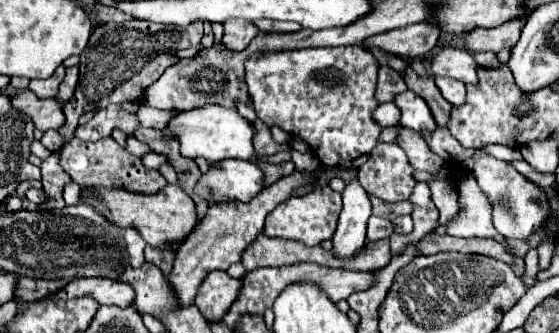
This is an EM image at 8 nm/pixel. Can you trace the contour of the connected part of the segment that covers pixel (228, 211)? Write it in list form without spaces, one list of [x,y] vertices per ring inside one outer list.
[[[292,172],[290,176],[274,182],[270,188],[264,188],[254,200],[246,204],[210,204],[204,220],[190,232],[190,240],[186,240],[186,244],[180,244],[180,248],[176,250],[172,272],[166,278],[180,306],[190,306],[194,302],[200,284],[210,272],[228,270],[230,264],[240,262],[240,254],[244,252],[244,248],[250,246],[250,242],[254,242],[254,238],[262,232],[266,214],[272,212],[280,202],[288,200],[290,192],[308,182],[310,176],[312,174],[306,172]]]

